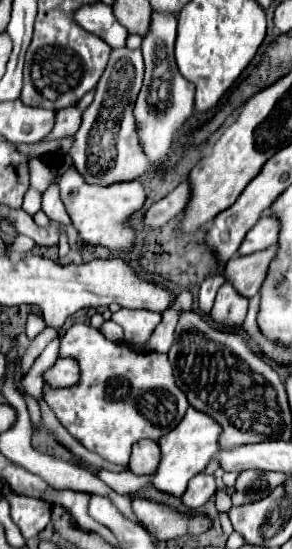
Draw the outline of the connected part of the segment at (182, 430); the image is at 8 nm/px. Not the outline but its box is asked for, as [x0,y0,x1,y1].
[152,407,222,497]

